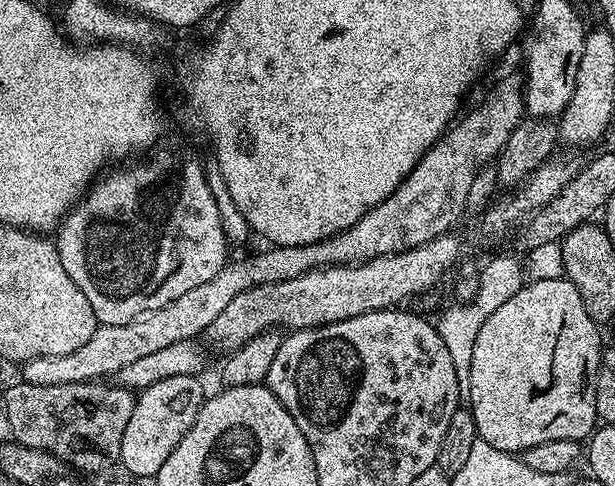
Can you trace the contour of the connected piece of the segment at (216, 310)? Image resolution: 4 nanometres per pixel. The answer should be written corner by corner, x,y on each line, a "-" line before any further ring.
502,78
477,109
466,113
444,130
435,145
431,145
424,158
412,168
408,178
385,201
335,237
309,245
272,245
265,253
256,253
241,261
229,260
214,279
193,287
186,291
186,295
178,295
178,299
166,303
166,307
142,311
142,315
134,315
126,323
97,324
94,335
90,335
78,351
70,351
70,355
46,355
23,362
23,380
57,385
109,378
153,351
170,347
170,343
190,341
207,334
210,323
218,319
230,299
250,287
294,279
294,275
302,275
311,269
325,269
328,265
357,265
360,261
401,253
449,232
453,228
451,225
463,215
464,204
480,172
500,156
502,147
506,147
506,139
510,139
510,131
514,131
526,116
521,78

